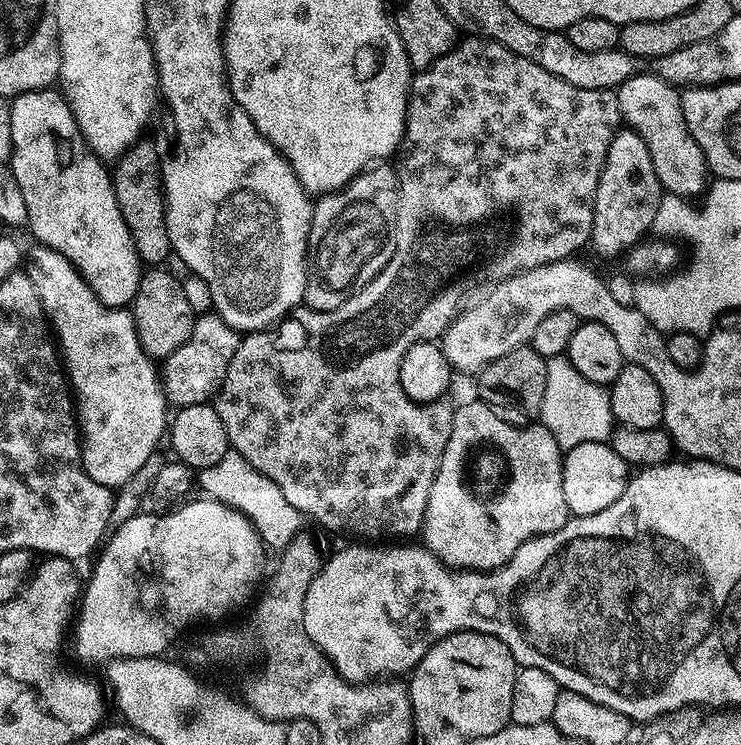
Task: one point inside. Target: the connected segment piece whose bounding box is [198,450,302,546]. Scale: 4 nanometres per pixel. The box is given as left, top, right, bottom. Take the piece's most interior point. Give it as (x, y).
(232, 480)

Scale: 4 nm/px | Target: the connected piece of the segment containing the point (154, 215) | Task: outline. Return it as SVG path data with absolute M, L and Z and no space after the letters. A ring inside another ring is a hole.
M141 138L124 151L123 156L115 161L111 169L112 185L114 194L118 198L118 210L122 210L122 218L126 222L126 230L130 230L130 238L134 238L134 250L138 254L141 265L160 266L167 256L173 255L170 234L166 230L166 206L164 205L164 183L160 177L160 154L161 149L149 138Z

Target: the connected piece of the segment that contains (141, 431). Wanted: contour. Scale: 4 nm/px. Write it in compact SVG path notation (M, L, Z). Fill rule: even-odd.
M33 243L32 249L26 252L26 271L30 282L34 282L34 290L38 290L38 298L44 307L44 315L50 325L51 331L54 333L55 339L58 341L58 352L62 357L63 367L66 369L66 379L70 385L71 391L74 393L74 411L78 417L78 431L81 438L80 445L80 461L84 465L84 471L94 478L94 482L98 482L102 486L116 490L121 484L125 484L130 478L134 478L135 472L146 466L146 462L150 457L157 455L156 443L162 440L166 432L166 416L164 420L164 408L166 409L166 401L163 395L162 380L158 375L158 368L154 365L153 357L147 356L144 348L140 344L140 339L136 334L136 327L132 321L131 311L122 308L107 308L90 290L90 286L86 286L86 282L78 274L69 260L62 258L62 254L58 254L58 250L50 250L45 244Z

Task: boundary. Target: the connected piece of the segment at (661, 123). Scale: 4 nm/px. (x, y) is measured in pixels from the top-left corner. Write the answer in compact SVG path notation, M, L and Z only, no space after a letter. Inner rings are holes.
M655 74L644 75L631 76L615 89L623 123L646 144L654 174L658 176L660 187L665 193L685 198L699 197L710 183L710 173L698 142L694 142L684 126L680 92Z

